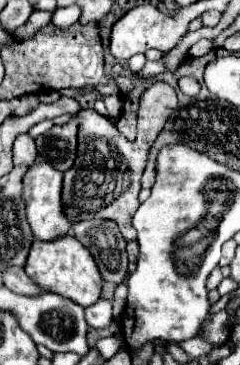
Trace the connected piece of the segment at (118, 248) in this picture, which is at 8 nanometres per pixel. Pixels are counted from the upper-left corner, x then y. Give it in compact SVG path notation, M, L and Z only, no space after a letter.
M79 221L73 225L73 235L89 249L105 281L119 285L127 277L125 239L113 221Z

